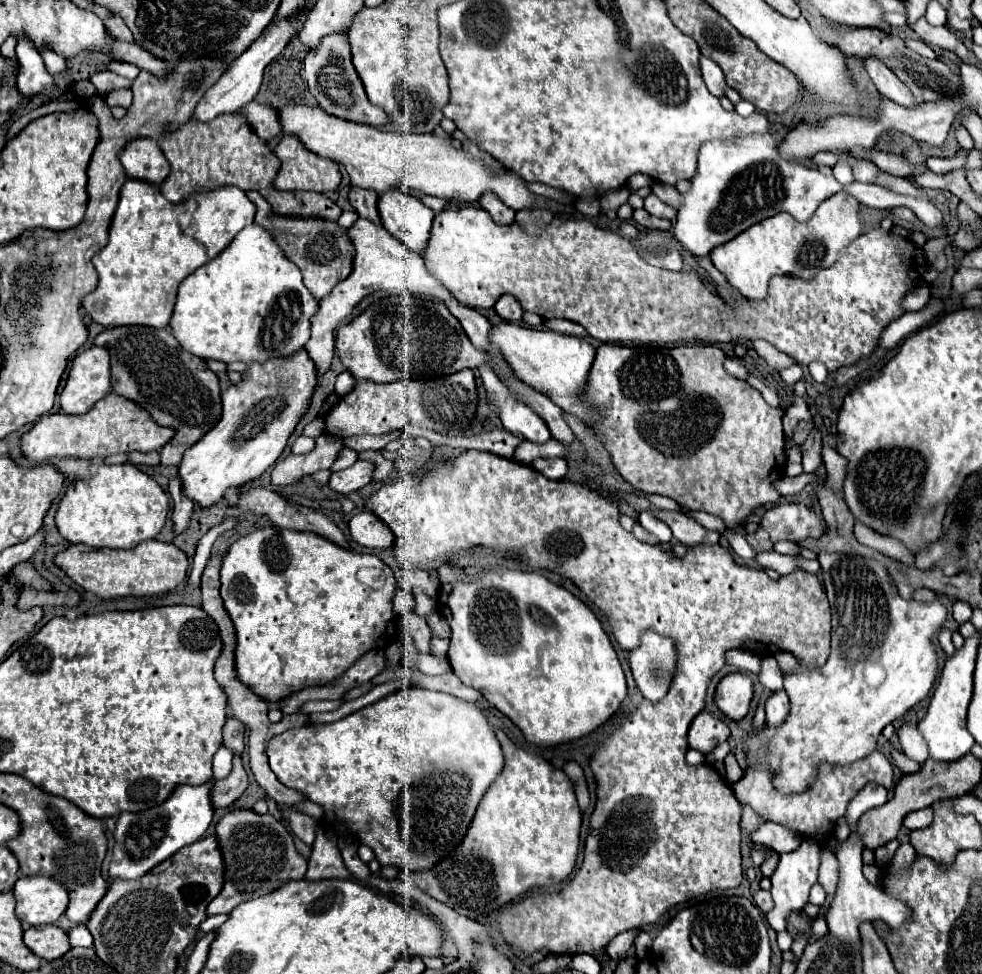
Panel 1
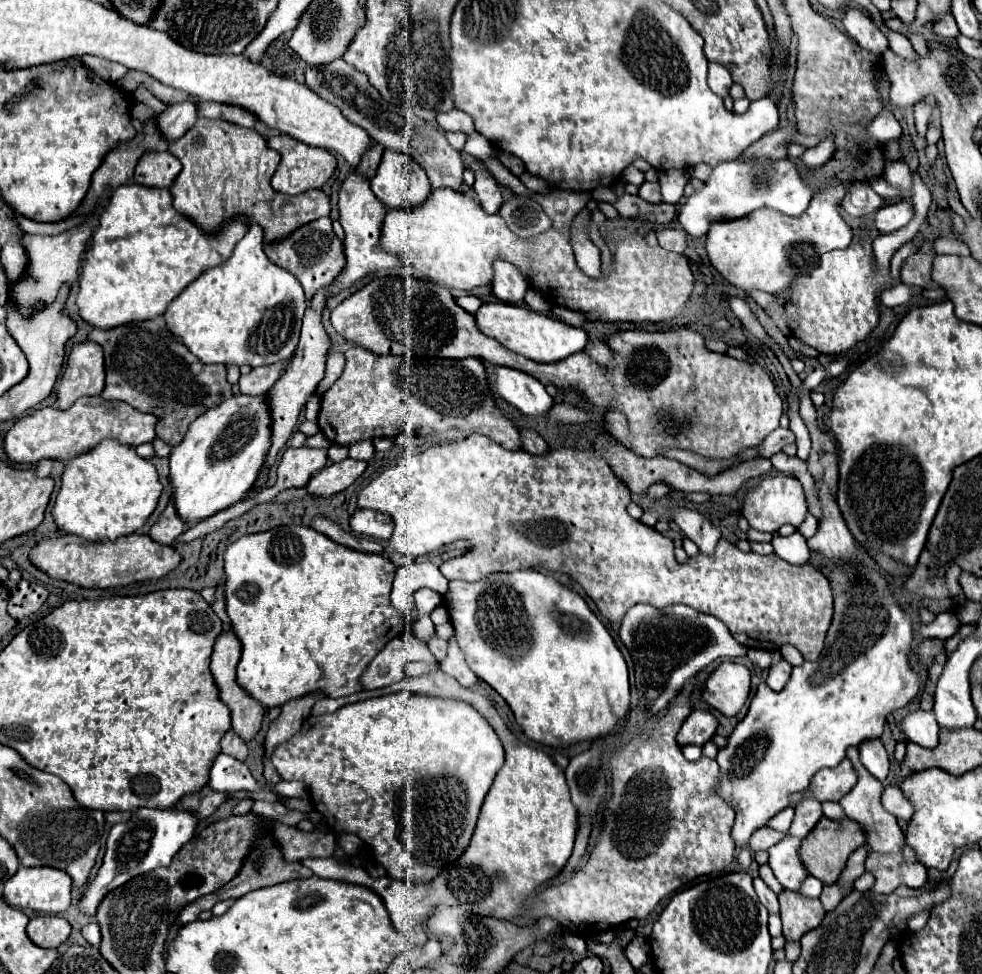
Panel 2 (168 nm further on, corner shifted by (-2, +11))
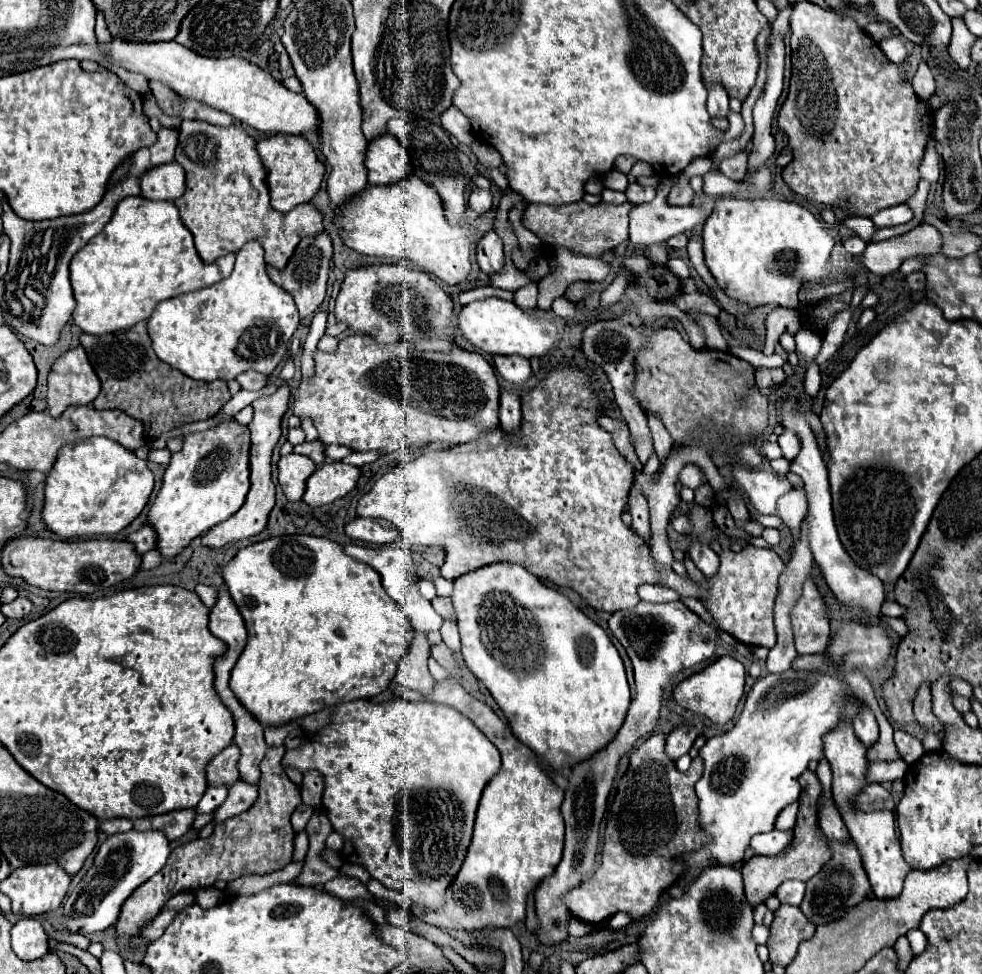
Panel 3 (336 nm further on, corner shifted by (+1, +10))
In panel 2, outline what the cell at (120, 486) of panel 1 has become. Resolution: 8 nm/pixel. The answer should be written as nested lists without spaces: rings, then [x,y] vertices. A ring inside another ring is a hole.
[[[101,442],[91,452],[85,452],[67,462],[61,476],[61,488],[57,492],[57,504],[53,506],[51,514],[55,524],[69,534],[77,534],[85,540],[115,540],[119,536],[137,532],[147,522],[147,518],[157,508],[161,490],[163,486],[159,482],[157,470],[149,460],[137,456],[131,446],[119,442]]]

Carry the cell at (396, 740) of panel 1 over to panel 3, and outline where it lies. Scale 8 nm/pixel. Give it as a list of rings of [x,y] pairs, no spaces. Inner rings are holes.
[[[360,699],[360,701],[350,701],[350,703],[336,705],[336,713],[334,713],[332,723],[324,731],[312,733],[312,737],[308,737],[308,741],[302,747],[298,747],[294,751],[286,751],[286,755],[282,759],[282,765],[284,767],[298,767],[298,771],[302,771],[302,773],[306,773],[310,769],[316,769],[324,775],[326,787],[324,787],[324,793],[322,793],[322,809],[326,811],[334,831],[344,837],[344,847],[340,851],[344,861],[362,865],[384,887],[404,891],[414,903],[436,911],[436,909],[444,907],[444,893],[446,893],[448,885],[454,881],[454,877],[458,875],[458,871],[464,863],[464,857],[466,857],[466,855],[458,855],[458,847],[462,847],[462,839],[458,839],[458,835],[472,835],[480,795],[482,795],[486,783],[500,769],[500,753],[488,741],[488,737],[480,735],[478,727],[470,719],[466,719],[462,713],[458,713],[456,709],[452,709],[448,705],[440,705],[440,703],[432,703],[432,701],[410,703],[406,699],[392,699],[388,703],[370,703],[366,699]]]

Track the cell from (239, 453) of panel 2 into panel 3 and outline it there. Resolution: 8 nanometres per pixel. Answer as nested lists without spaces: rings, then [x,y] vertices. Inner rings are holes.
[[[228,419],[204,433],[186,435],[184,447],[172,455],[164,473],[162,489],[148,511],[148,525],[154,527],[158,535],[156,549],[166,561],[174,561],[174,557],[188,547],[192,539],[202,537],[244,505],[250,485],[248,451],[250,431],[234,419]]]

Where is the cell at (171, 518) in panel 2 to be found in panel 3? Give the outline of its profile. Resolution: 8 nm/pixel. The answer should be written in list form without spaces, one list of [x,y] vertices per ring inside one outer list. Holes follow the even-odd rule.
[[[144,525],[140,531],[130,533],[130,535],[126,537],[126,541],[130,541],[130,543],[134,545],[134,549],[136,549],[138,555],[144,555],[146,551],[150,551],[150,549],[156,547],[156,533],[154,533],[152,527]]]

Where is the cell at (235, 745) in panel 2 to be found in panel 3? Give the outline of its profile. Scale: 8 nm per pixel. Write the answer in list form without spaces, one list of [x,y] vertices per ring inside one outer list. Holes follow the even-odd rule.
[[[236,745],[226,747],[224,751],[220,751],[220,755],[216,755],[214,761],[208,763],[206,767],[206,777],[208,777],[208,785],[210,787],[230,787],[232,783],[238,781],[238,759],[240,759],[240,749]]]

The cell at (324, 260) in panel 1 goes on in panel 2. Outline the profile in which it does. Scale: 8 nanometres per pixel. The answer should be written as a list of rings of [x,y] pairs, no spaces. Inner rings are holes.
[[[319,218],[313,220],[309,224],[299,226],[295,232],[291,232],[289,236],[281,238],[281,240],[273,240],[273,242],[265,242],[265,254],[279,264],[281,268],[289,270],[303,286],[305,290],[305,298],[313,298],[313,294],[321,288],[327,286],[347,264],[345,260],[345,252],[343,252],[343,242],[339,240],[339,236],[333,232],[331,228],[331,218]]]

